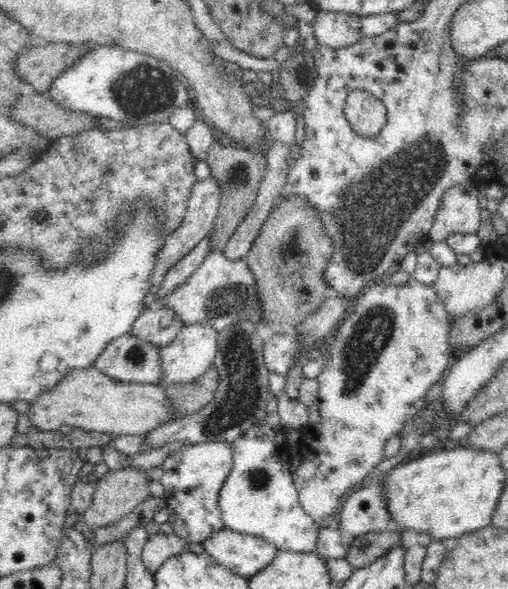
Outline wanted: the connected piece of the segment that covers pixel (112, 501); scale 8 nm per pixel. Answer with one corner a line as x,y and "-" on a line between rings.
136,468
109,470
96,483
93,502
82,513
83,520
92,529
117,522
151,495
149,481
145,473

